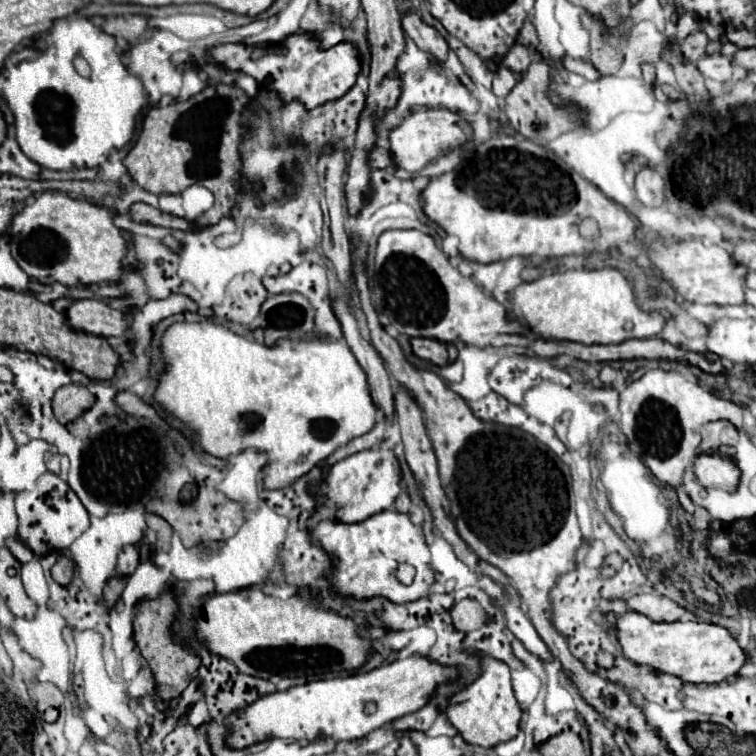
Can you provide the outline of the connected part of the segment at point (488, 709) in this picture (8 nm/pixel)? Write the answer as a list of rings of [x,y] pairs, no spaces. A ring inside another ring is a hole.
[[[469,651],[469,653],[479,657],[481,675],[471,685],[467,685],[465,689],[461,689],[449,699],[445,715],[467,743],[489,749],[501,741],[513,739],[519,733],[519,721],[523,711],[519,709],[519,703],[513,695],[511,669],[505,663],[499,663],[497,659],[479,655],[477,651]]]

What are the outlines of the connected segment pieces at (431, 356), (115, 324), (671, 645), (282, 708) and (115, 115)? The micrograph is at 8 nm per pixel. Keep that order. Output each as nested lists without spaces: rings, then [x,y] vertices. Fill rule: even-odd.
[[[409,339],[413,355],[437,365],[437,341],[435,339]]]
[[[77,299],[65,309],[67,323],[75,331],[87,331],[99,337],[119,337],[127,329],[127,319],[123,311],[109,309],[105,303],[95,299]]]
[[[609,611],[607,621],[615,627],[617,641],[627,659],[675,675],[683,681],[721,683],[729,677],[735,677],[743,663],[747,661],[745,651],[737,645],[731,633],[719,625],[695,621],[657,623],[635,611],[627,611],[623,615],[615,615]]]
[[[411,655],[367,673],[357,673],[343,679],[321,679],[295,685],[285,691],[275,691],[259,697],[251,703],[251,707],[235,711],[235,715],[227,715],[227,747],[245,749],[267,739],[295,739],[309,743],[323,739],[333,739],[335,743],[355,741],[385,723],[421,709],[429,701],[433,689],[455,675],[455,667],[443,667],[427,657]]]
[[[85,17],[57,19],[51,31],[45,33],[45,41],[47,49],[43,55],[33,61],[11,65],[3,75],[1,95],[15,115],[19,147],[31,161],[47,169],[67,171],[81,169],[83,165],[99,167],[113,149],[121,149],[131,141],[137,113],[145,105],[143,83],[123,65],[121,53],[115,49],[115,39]],[[77,55],[87,59],[87,64],[77,64]]]

